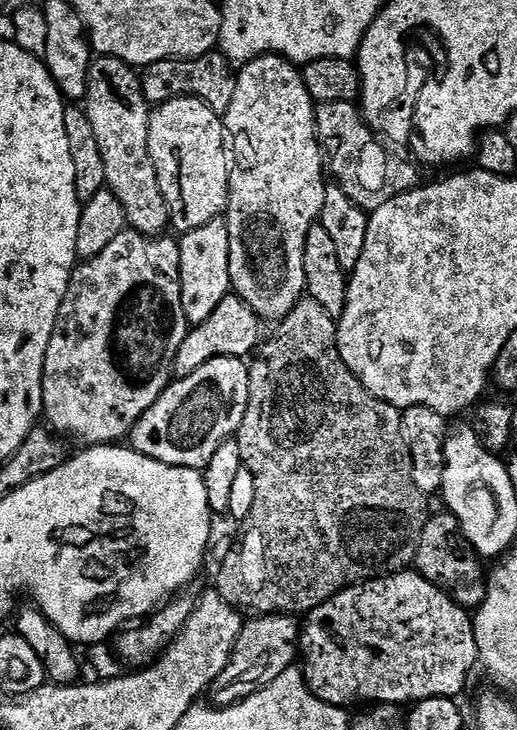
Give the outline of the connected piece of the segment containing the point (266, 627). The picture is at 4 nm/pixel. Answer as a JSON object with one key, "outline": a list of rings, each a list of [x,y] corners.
{"outline":[[[260,614],[252,619],[256,620],[245,619],[243,621],[234,654],[230,658],[226,670],[222,670],[222,674],[218,674],[218,678],[212,683],[210,696],[216,699],[213,701],[215,701],[217,705],[227,706],[229,704],[237,704],[239,700],[253,696],[258,690],[270,686],[270,682],[274,682],[274,678],[278,678],[278,674],[282,674],[290,667],[290,660],[288,660],[289,617],[284,614]]]}

